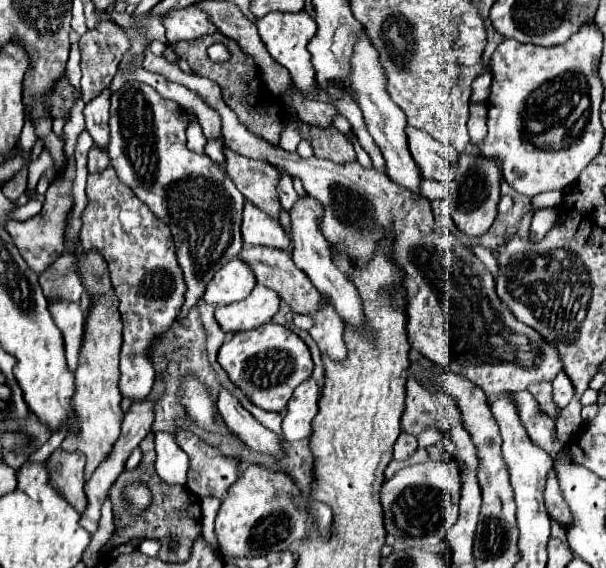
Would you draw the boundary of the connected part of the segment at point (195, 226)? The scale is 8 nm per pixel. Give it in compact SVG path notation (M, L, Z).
M130 82L112 94L108 154L118 178L124 184L128 184L132 192L146 206L150 206L150 210L162 222L166 222L172 232L172 238L176 242L178 264L186 280L186 296L178 318L188 316L190 308L202 298L206 284L212 280L216 270L222 268L222 262L230 262L232 258L238 256L242 248L240 222L242 222L242 206L244 206L244 196L226 176L226 170L222 170L208 156L190 152L186 148L186 126L188 126L186 120L178 114L178 104L164 100L162 96L158 96L158 92L154 92L154 88L146 84Z

